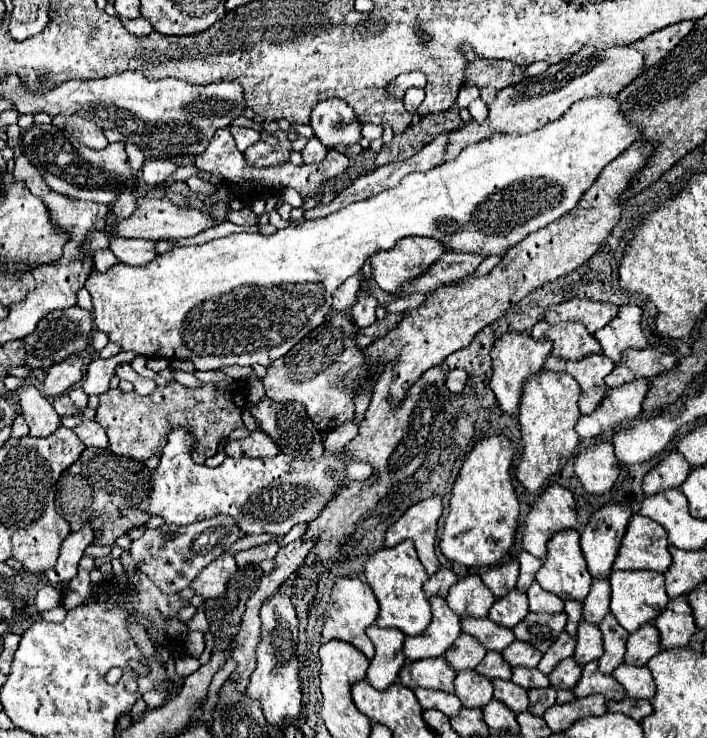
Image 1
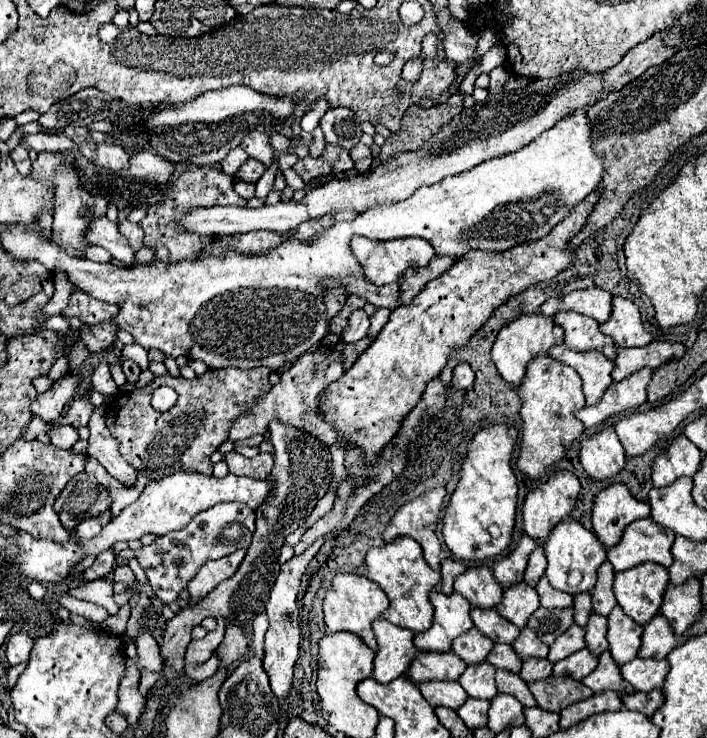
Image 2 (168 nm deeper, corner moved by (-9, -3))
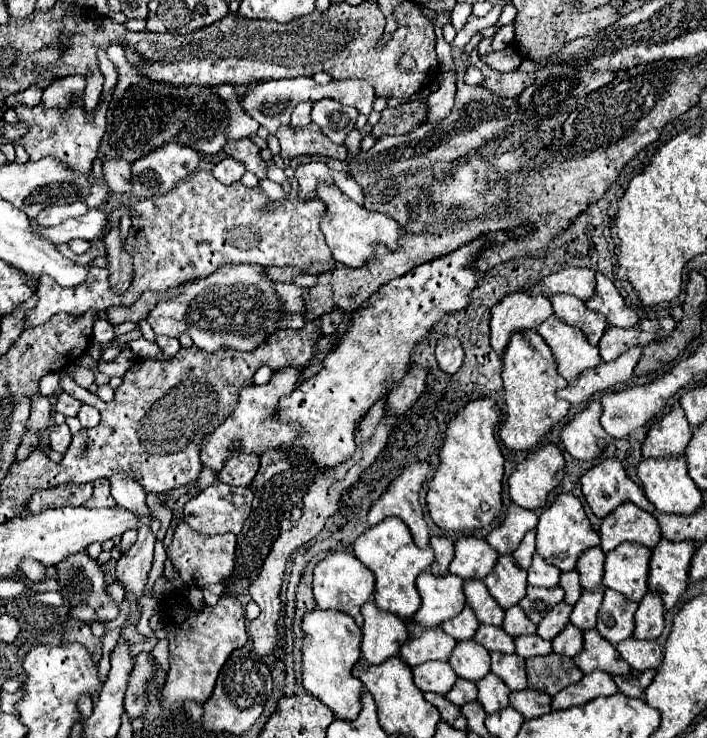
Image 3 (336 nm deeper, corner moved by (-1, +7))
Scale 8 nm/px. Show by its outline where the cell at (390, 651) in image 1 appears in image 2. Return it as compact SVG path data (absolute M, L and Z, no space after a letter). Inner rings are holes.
M385 618L373 622L373 632L379 644L373 678L379 684L389 684L391 680L403 676L411 660L417 656L417 648L413 646L415 634L407 628L393 626Z

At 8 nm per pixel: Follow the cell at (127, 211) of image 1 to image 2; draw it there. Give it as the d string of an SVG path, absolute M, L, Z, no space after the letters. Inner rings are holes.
M123 220L123 222L119 222L119 232L129 240L133 250L139 250L143 246L143 228L139 224Z

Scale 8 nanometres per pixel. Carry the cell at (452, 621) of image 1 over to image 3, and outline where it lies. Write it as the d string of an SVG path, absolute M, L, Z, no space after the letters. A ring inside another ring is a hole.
M423 570L417 576L417 590L421 594L421 608L413 618L427 628L457 616L465 606L463 580L451 572L435 576L431 570Z

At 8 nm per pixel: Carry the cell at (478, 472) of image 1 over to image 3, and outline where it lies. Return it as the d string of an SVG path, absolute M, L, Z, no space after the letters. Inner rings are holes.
M491 398L467 402L447 424L439 452L439 468L429 482L427 508L431 520L443 530L479 530L489 526L501 512L503 454L495 440L495 424L501 410Z

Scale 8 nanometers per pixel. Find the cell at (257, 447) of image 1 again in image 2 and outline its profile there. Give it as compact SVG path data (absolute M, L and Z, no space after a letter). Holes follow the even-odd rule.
M227 452L225 462L229 466L229 472L235 472L237 476L251 476L251 478L267 478L273 468L275 456L271 452L261 452L255 458L245 458L237 452Z

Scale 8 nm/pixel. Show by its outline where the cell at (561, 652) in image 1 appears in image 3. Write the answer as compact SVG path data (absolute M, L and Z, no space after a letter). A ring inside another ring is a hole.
M559 602L555 604L547 616L539 622L537 626L537 634L543 638L543 640L553 640L563 628L565 624L569 624L569 614L571 614L573 606L569 606L567 602Z

